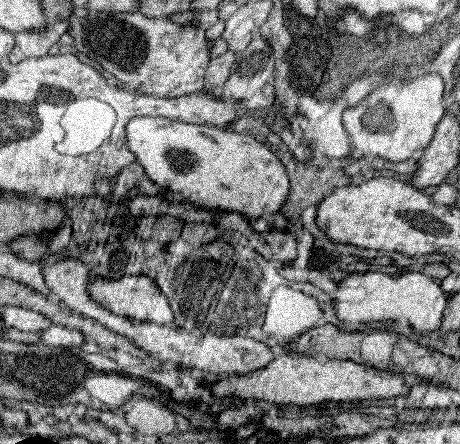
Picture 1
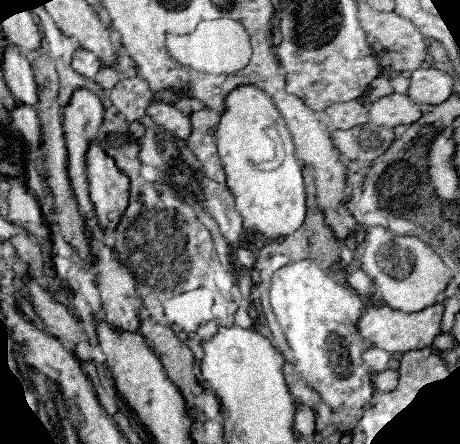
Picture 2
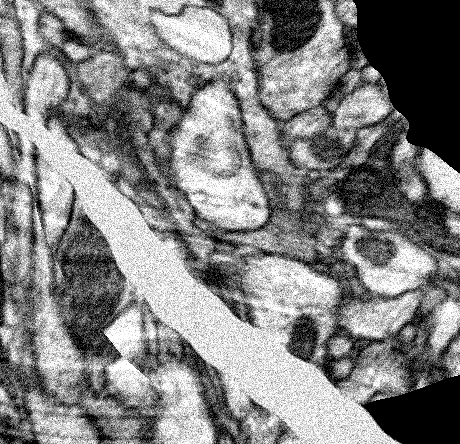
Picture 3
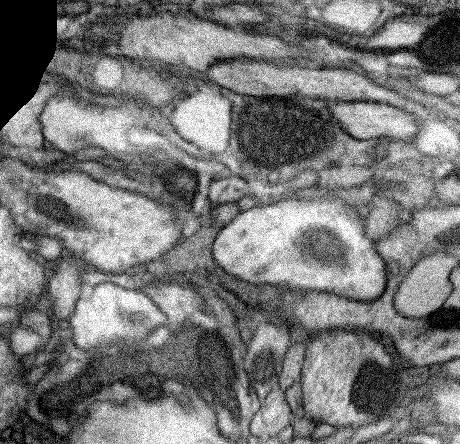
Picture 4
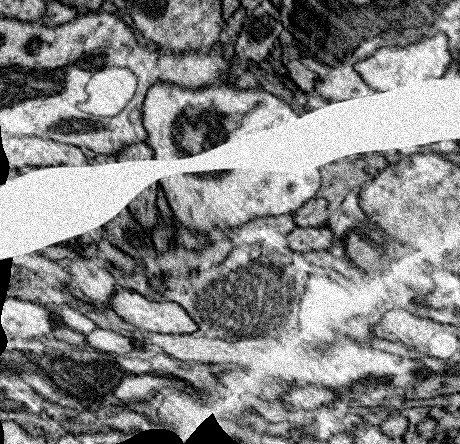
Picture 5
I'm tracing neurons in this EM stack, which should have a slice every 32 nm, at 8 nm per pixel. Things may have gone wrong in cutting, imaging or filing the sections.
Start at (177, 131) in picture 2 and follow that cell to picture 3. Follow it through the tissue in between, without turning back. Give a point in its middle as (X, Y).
(135, 105)

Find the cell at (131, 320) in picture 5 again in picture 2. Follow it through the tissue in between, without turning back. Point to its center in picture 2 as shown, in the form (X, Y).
(108, 191)

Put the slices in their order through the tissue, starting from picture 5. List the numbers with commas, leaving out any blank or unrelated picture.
5, 4, 1, 3, 2

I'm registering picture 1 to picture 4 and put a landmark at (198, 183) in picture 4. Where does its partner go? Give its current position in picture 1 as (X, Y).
(308, 257)

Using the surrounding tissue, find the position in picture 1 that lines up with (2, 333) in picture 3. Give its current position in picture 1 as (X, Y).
(179, 394)

